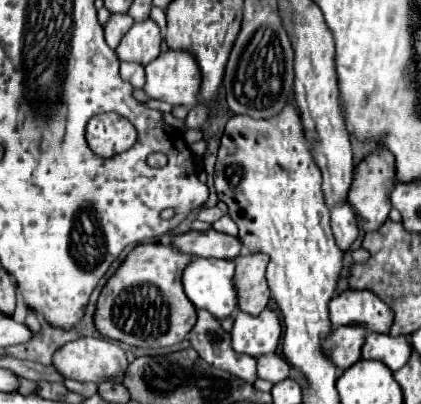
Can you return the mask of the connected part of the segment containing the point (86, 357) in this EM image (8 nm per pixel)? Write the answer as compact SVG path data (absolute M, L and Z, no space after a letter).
M79 338L75 342L65 344L53 354L53 366L57 372L61 372L65 378L79 380L79 382L95 382L101 384L103 380L117 380L125 368L127 368L127 356L125 350L105 338Z

